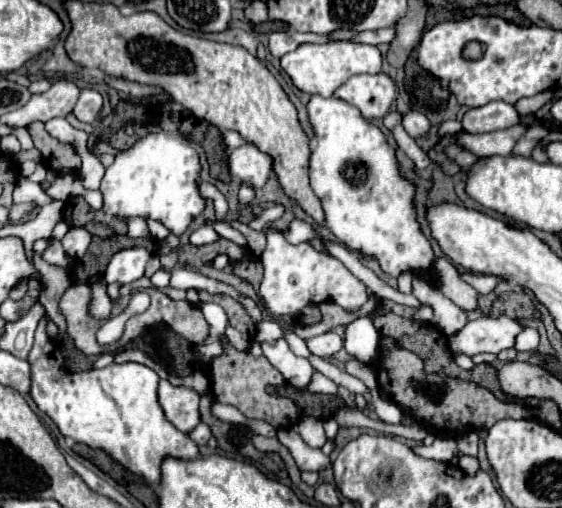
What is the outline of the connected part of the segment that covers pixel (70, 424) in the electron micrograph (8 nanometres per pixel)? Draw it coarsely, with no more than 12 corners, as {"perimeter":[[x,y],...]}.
{"perimeter":[[44,317],[30,397],[64,437],[156,485],[198,447],[160,409],[158,373],[72,373]]}

